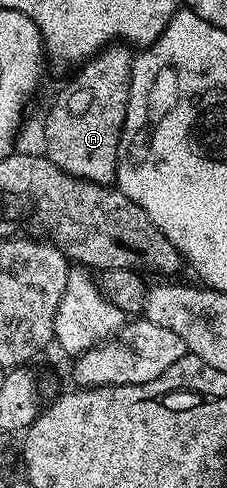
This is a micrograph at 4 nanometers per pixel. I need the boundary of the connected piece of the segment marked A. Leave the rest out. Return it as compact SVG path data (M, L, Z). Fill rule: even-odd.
M108 45L92 55L63 87L43 123L46 157L65 173L90 183L110 184L119 156L119 134L129 105L133 51L127 45Z

